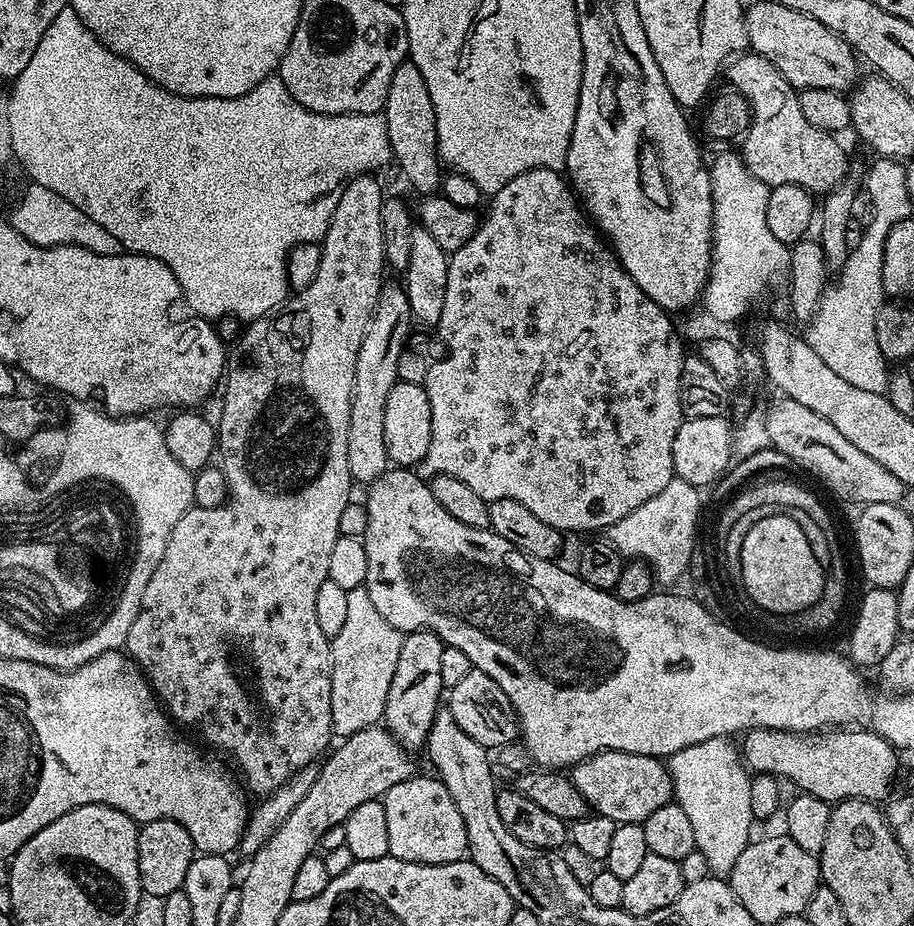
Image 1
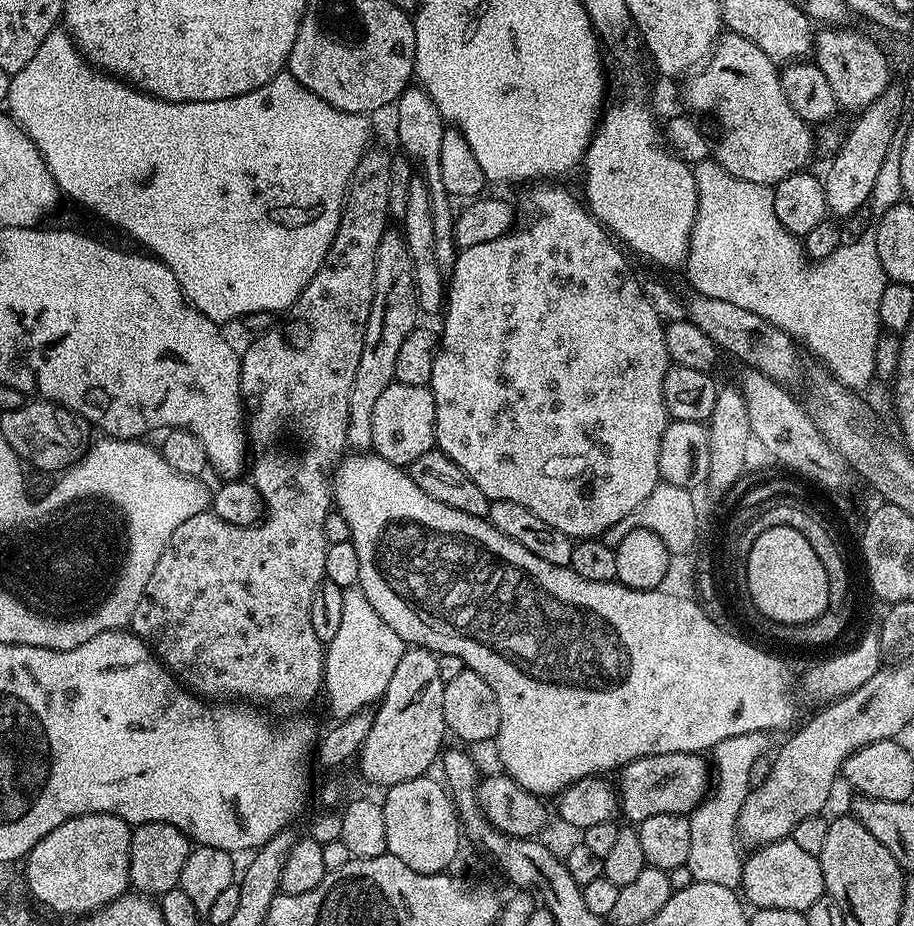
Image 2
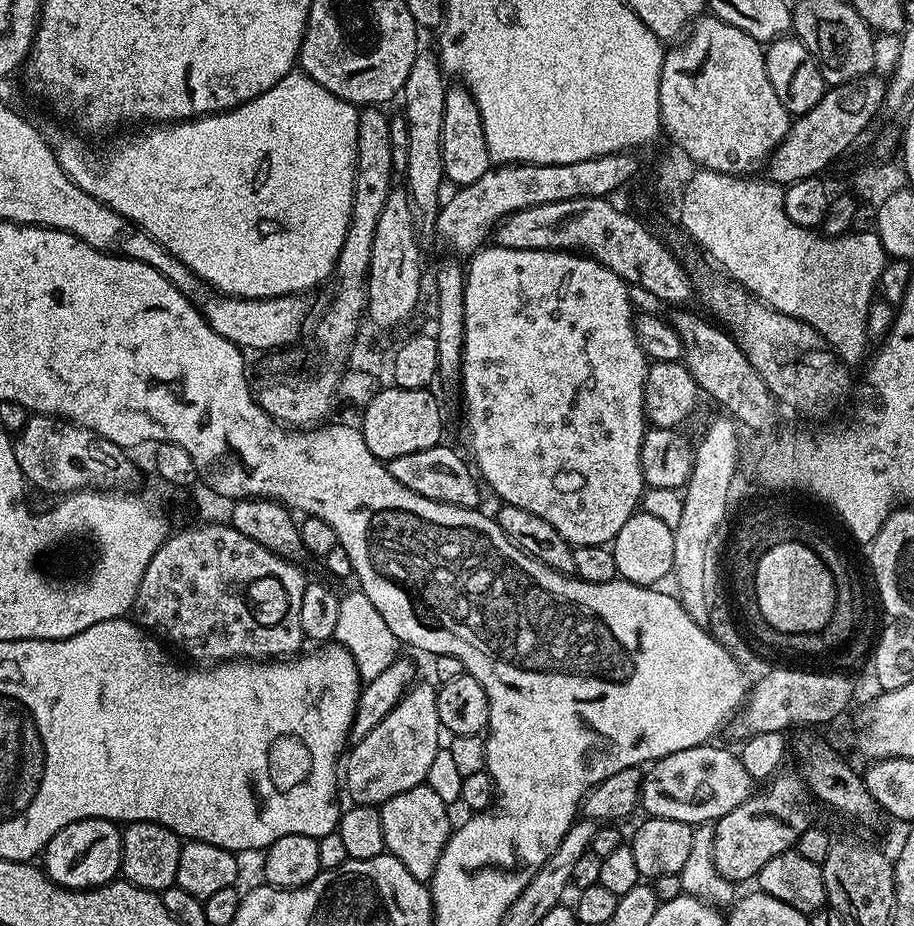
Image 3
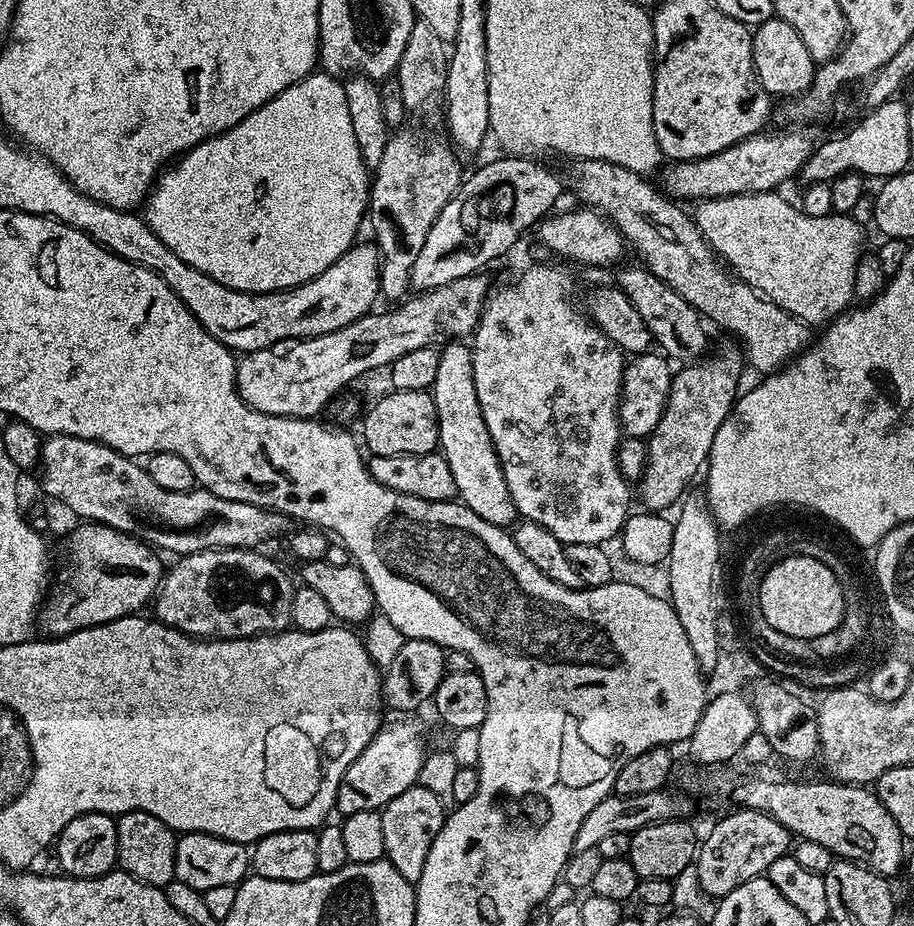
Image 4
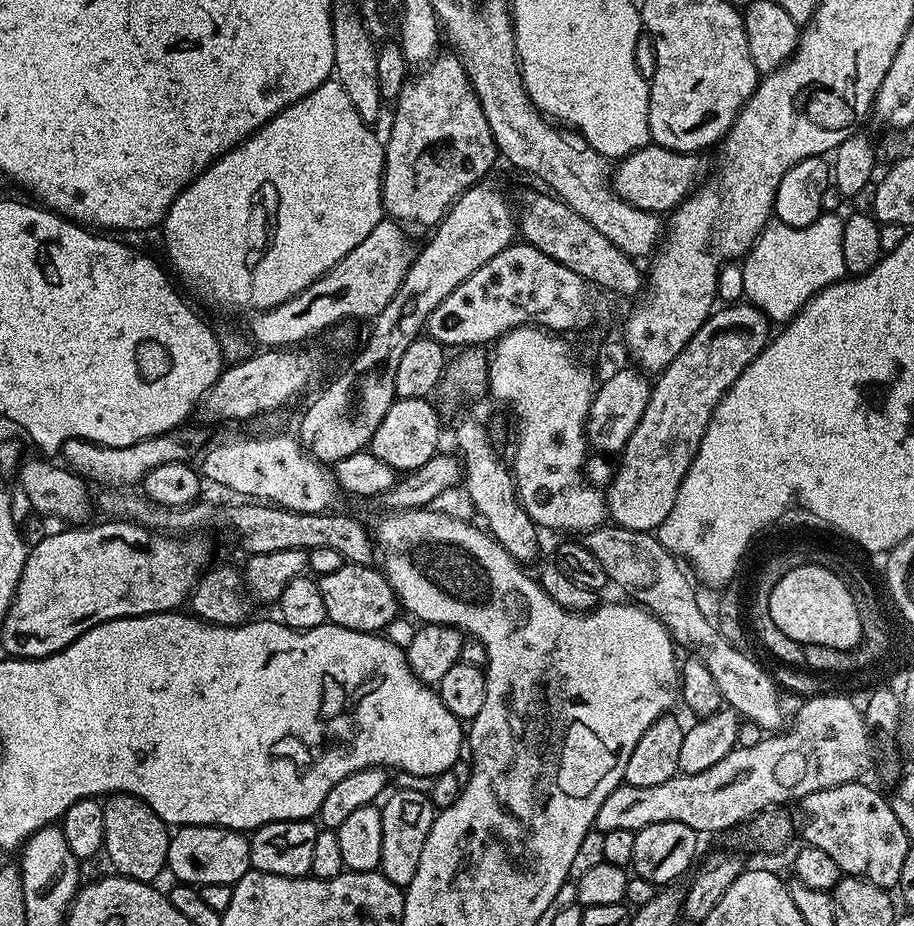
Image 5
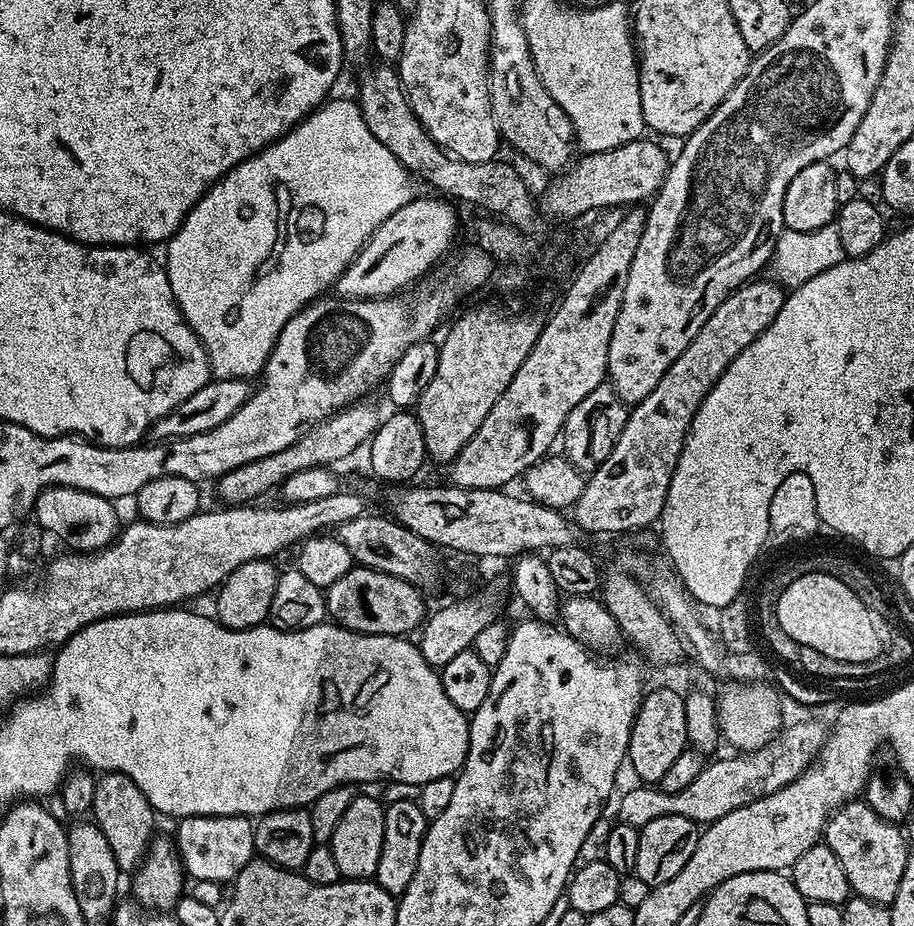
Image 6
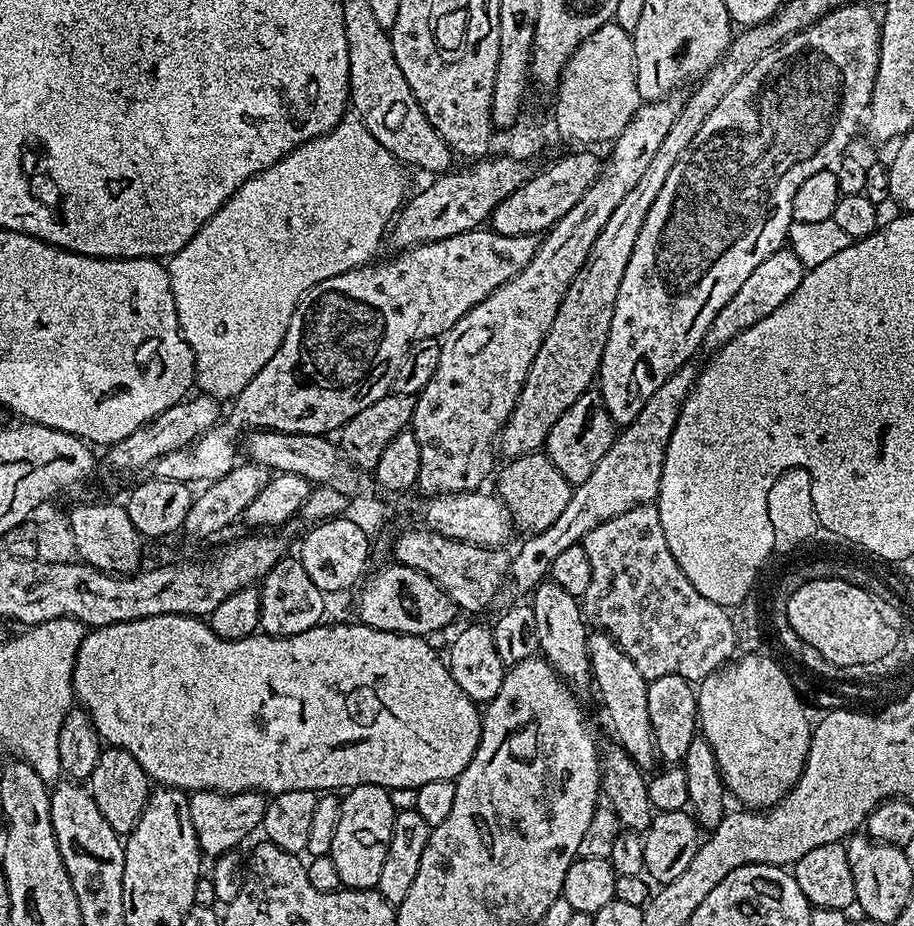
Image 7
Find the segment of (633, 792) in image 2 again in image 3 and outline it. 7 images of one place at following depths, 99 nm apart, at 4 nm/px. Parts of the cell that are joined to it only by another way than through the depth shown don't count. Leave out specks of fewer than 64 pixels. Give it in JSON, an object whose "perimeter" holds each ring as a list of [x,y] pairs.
{"perimeter":[[[716,742],[699,744],[690,750],[678,750],[674,754],[666,754],[655,761],[644,772],[644,781],[640,787],[640,808],[649,817],[666,818],[670,822],[686,822],[693,826],[708,826],[720,820],[730,810],[742,806],[754,794],[754,782],[750,774],[746,774],[746,766],[742,766],[739,755],[728,748],[719,748]]]}

